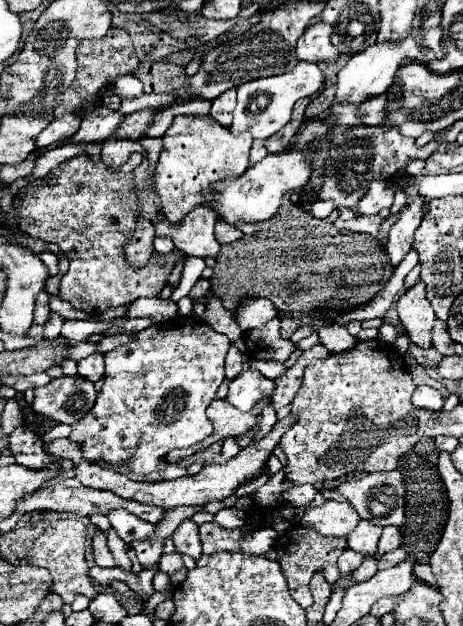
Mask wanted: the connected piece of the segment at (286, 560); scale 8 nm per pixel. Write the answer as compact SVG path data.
M297 524L297 526L285 530L283 534L279 534L279 538L275 542L275 552L279 556L277 562L281 566L281 572L287 578L287 586L291 590L293 600L301 608L309 608L313 604L313 598L309 592L309 580L313 578L315 572L323 572L323 576L329 584L333 584L341 576L337 570L337 558L341 556L341 552L345 548L347 548L347 540L343 536L323 536L303 524Z

